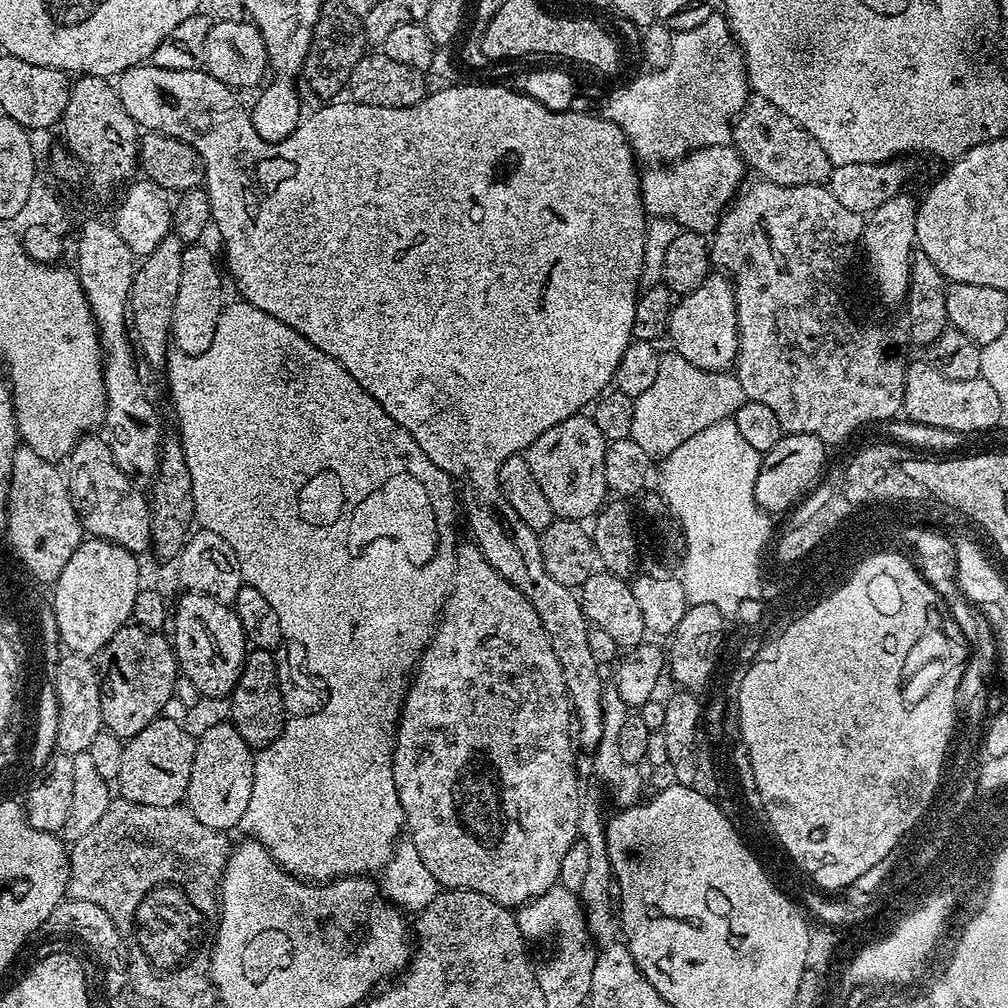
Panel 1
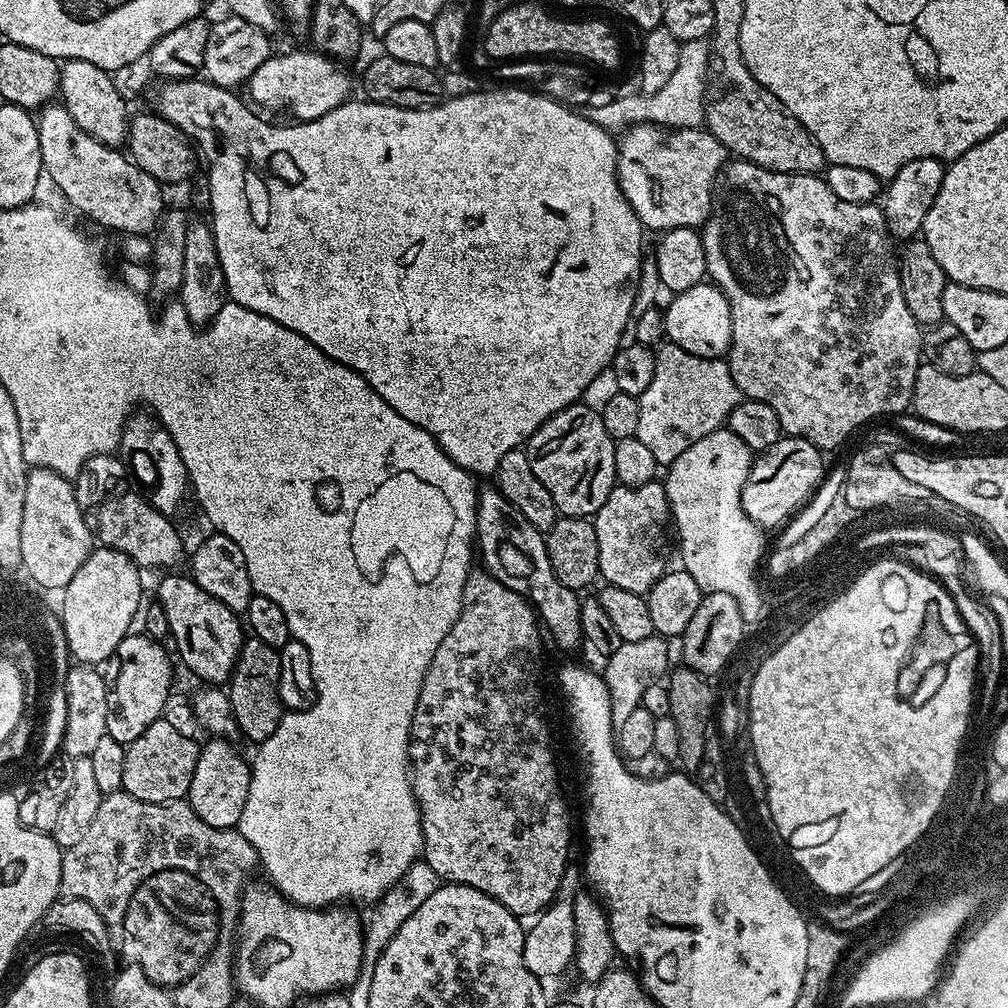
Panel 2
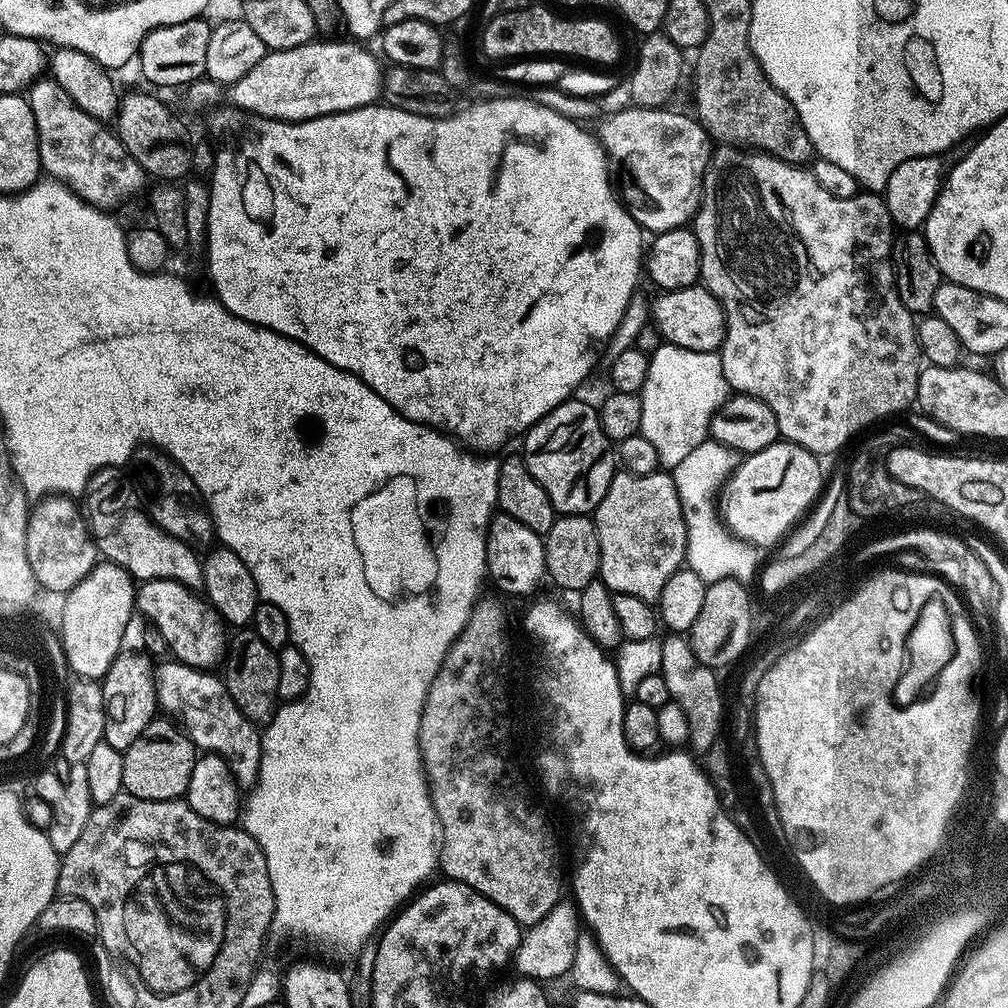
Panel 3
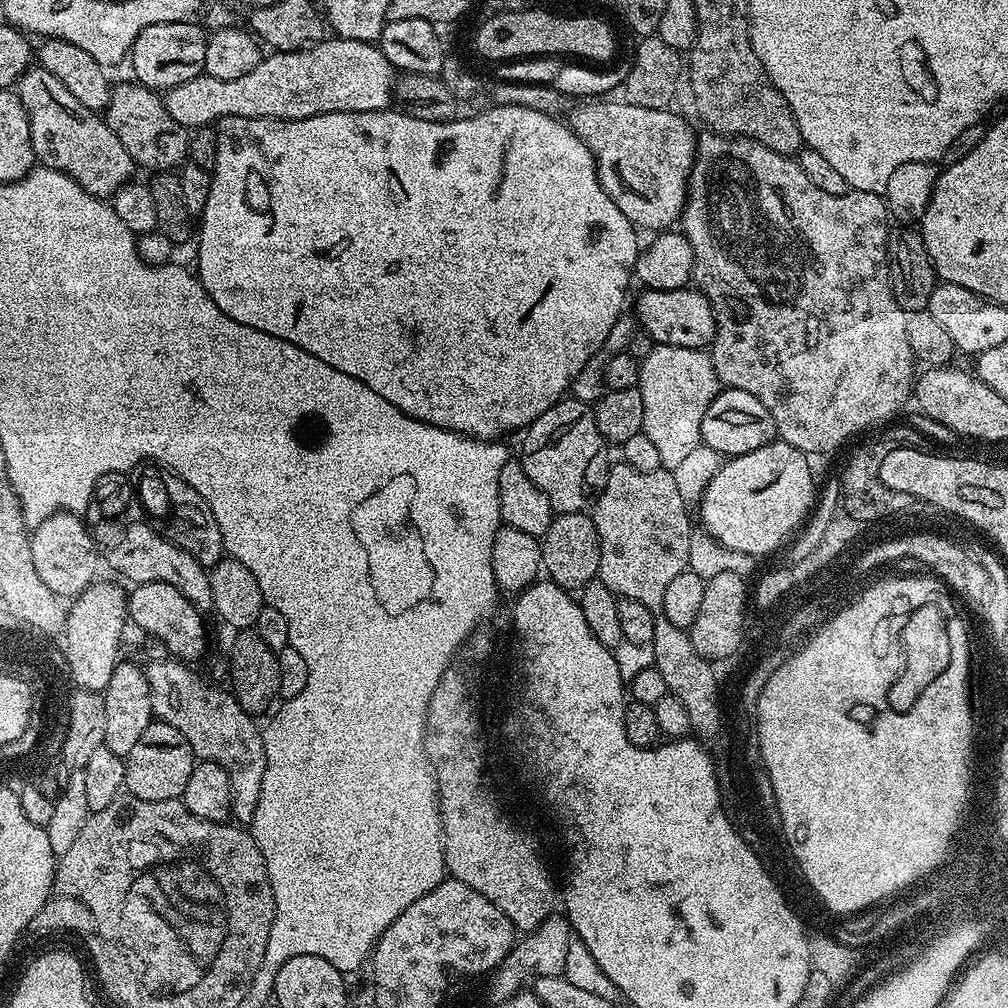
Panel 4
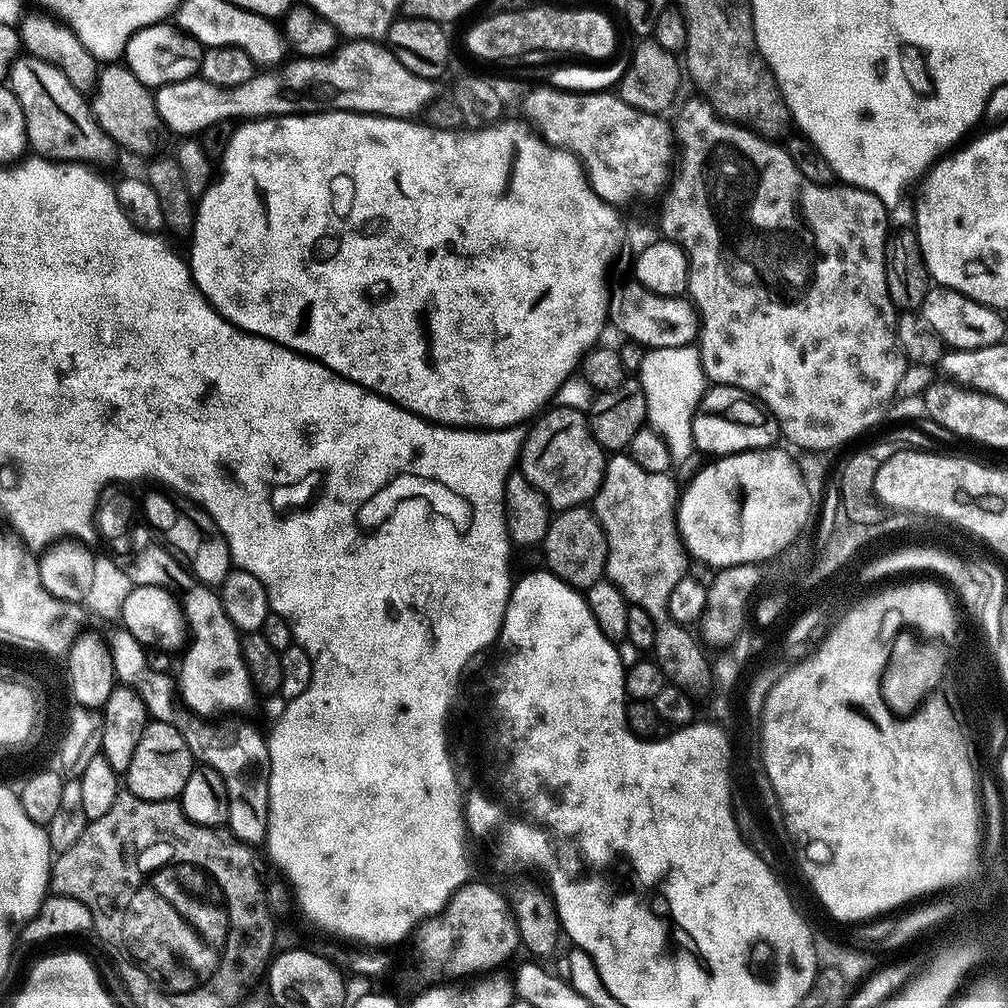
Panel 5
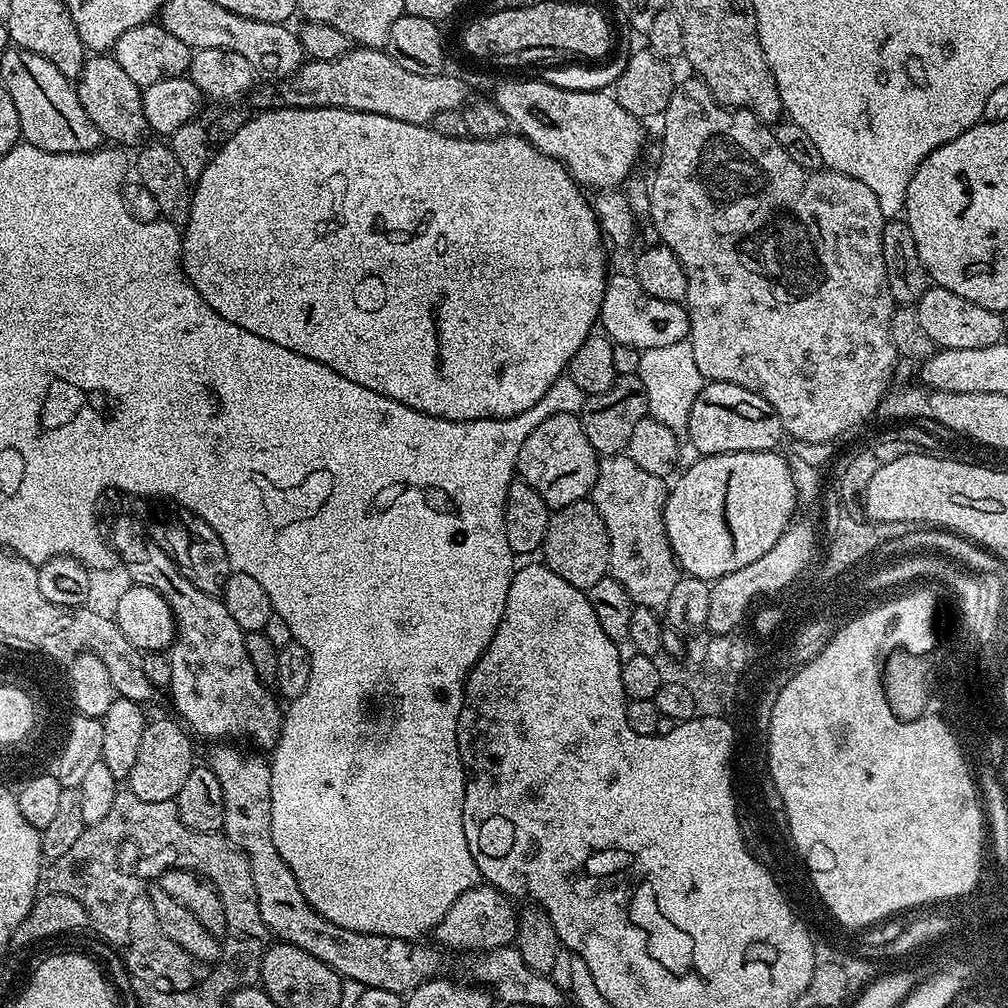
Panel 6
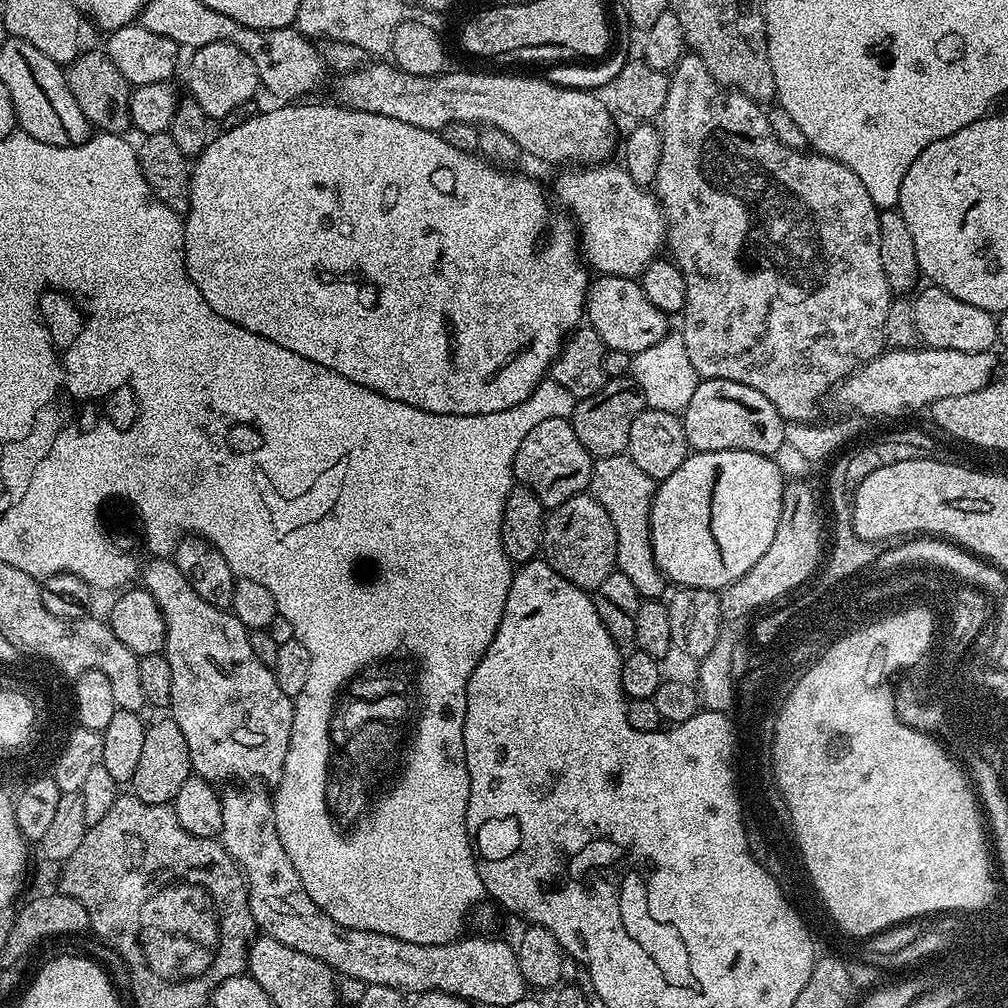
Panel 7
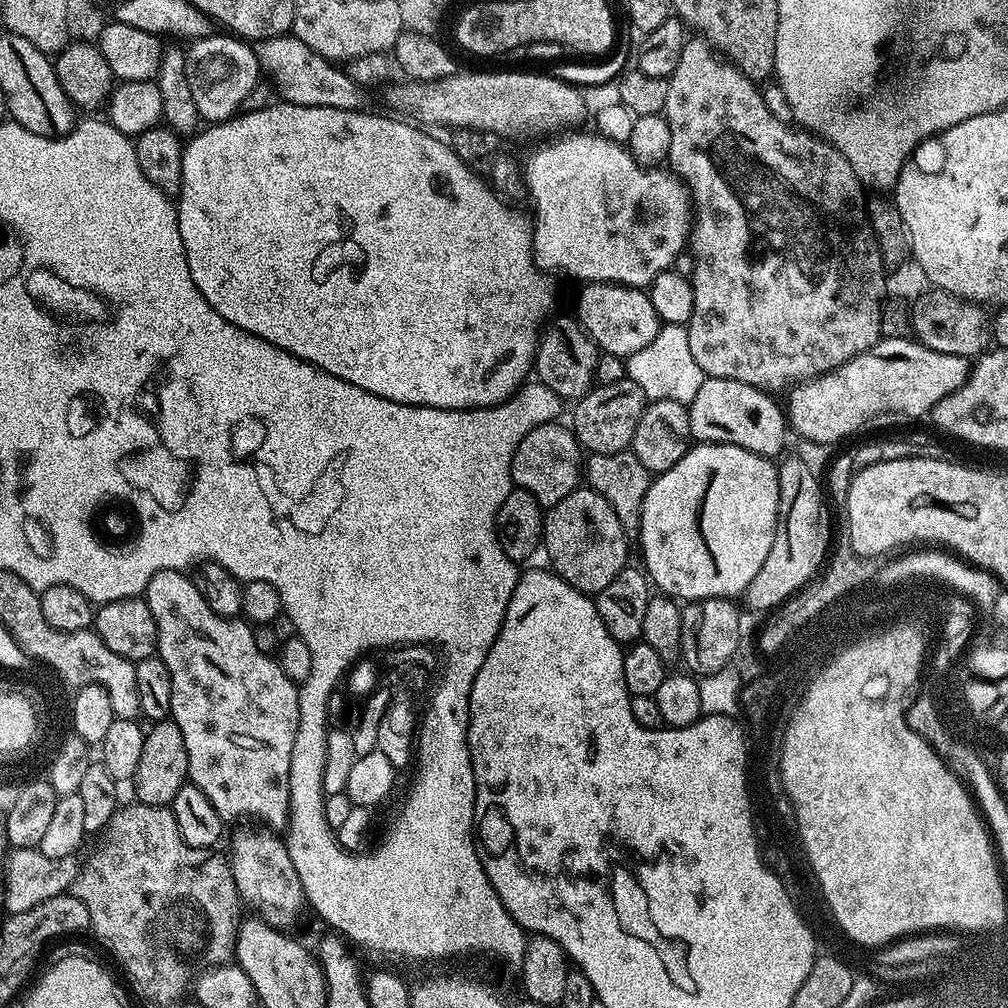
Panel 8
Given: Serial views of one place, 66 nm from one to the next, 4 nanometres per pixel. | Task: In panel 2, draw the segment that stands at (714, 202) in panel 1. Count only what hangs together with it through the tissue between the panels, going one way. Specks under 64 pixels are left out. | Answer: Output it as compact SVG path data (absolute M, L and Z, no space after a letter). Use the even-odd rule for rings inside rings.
M636 122L627 129L628 133L624 137L619 137L618 147L616 150L616 181L620 184L622 194L626 198L626 202L630 202L630 206L634 210L634 214L638 214L641 224L645 229L656 231L656 234L663 234L672 228L695 228L699 229L704 221L708 219L708 215L712 212L712 193L716 186L716 178L720 174L721 168L728 163L730 154L722 146L722 142L718 142L718 138L714 138L707 130L700 128L678 128L669 130L667 127L659 124L649 124L647 122Z

